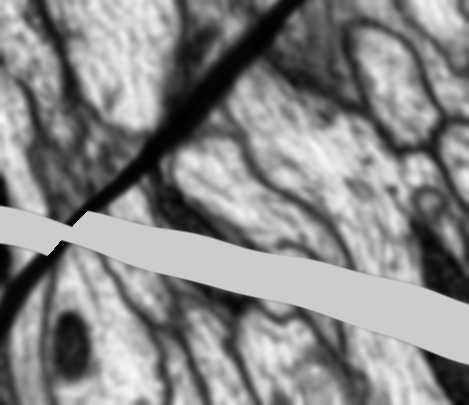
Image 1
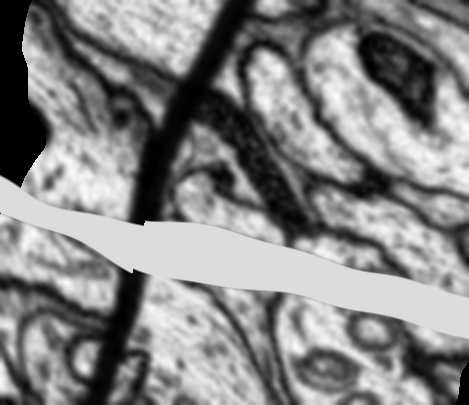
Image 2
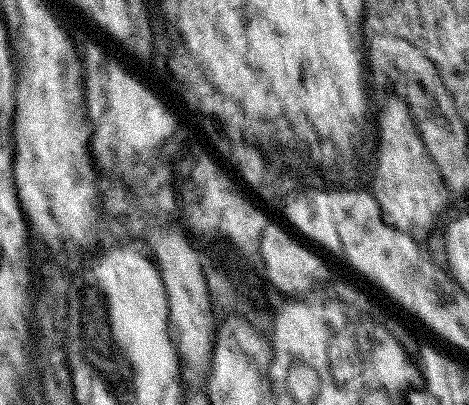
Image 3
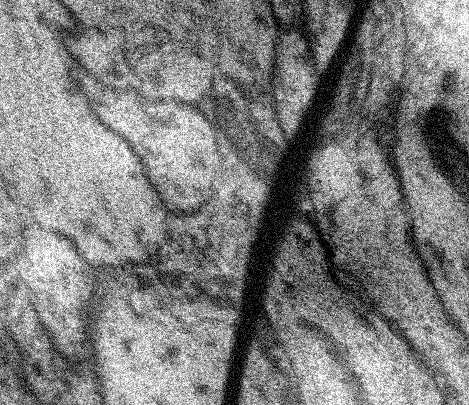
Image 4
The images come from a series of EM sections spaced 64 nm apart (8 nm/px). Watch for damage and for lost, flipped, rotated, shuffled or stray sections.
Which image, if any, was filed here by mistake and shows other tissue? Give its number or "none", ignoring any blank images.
none

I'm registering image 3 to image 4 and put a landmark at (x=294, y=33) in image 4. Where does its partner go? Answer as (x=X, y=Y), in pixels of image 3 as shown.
(x=193, y=386)

